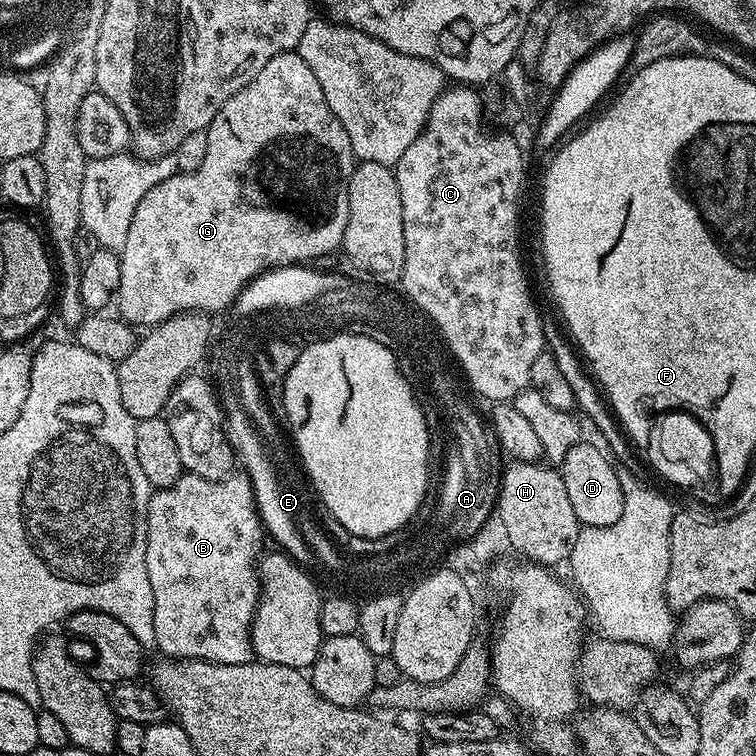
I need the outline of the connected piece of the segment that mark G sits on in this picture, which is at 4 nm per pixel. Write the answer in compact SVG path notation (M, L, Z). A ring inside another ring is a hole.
M293 50L291 52L283 52L274 58L270 58L270 62L266 62L266 66L262 66L262 70L258 70L258 74L246 86L242 86L242 90L238 90L238 94L231 96L222 106L222 110L218 110L218 114L214 114L214 122L210 122L210 126L206 130L208 134L206 158L202 162L202 166L198 166L198 170L193 172L177 171L176 175L166 178L166 182L158 182L147 192L142 198L142 202L138 204L138 210L134 210L134 218L130 222L130 234L126 234L126 242L123 248L119 249L120 265L122 266L122 278L120 279L120 291L118 293L118 305L120 304L119 315L123 317L128 324L139 326L138 324L148 324L144 326L155 326L164 320L169 320L171 316L176 316L179 312L202 312L205 314L213 314L212 312L220 312L231 309L236 301L237 296L256 276L262 275L273 268L284 268L292 265L307 265L309 262L316 262L319 256L328 256L332 251L339 249L344 242L344 231L346 230L346 218L348 217L348 187L350 186L350 178L354 167L354 157L352 155L352 147L350 146L350 134L346 134L346 130L342 130L342 122L338 122L338 118L334 118L334 110L330 110L330 106L326 106L326 94L322 94L322 86L318 86L318 78L314 78L314 70L310 70L310 66L306 66L306 62L302 62L299 52Z

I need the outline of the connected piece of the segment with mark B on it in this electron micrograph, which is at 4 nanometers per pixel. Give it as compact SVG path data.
M185 474L174 482L174 486L153 491L148 507L148 525L146 526L146 574L150 574L150 590L154 590L154 638L156 648L164 651L165 657L174 660L205 660L215 664L253 663L252 619L256 613L256 603L260 600L260 569L258 561L265 551L266 529L261 523L260 512L256 504L255 490L247 474L233 474L225 480L207 480L191 474Z

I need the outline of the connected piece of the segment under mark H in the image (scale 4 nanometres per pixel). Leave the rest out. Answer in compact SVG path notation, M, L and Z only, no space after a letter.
M525 460L509 463L500 477L498 501L499 527L508 535L509 545L521 552L525 561L556 566L569 559L582 530L570 506L566 484L555 467L544 462L531 464Z

